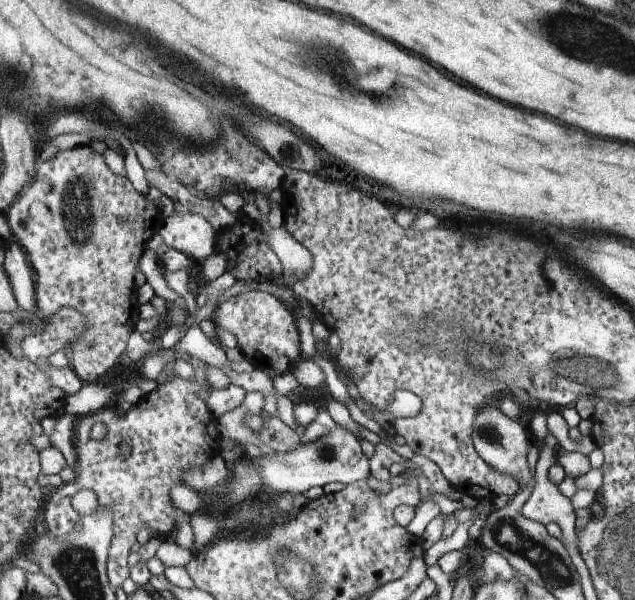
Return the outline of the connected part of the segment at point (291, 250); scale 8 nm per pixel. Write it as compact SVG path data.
M256 194L259 211L262 213L259 221L262 222L266 234L268 234L268 242L272 244L274 252L278 254L278 258L282 260L283 277L285 287L290 287L296 280L306 278L314 266L314 256L312 252L294 238L286 228L272 228L268 224L266 214L270 214L272 208L270 198L266 194Z

